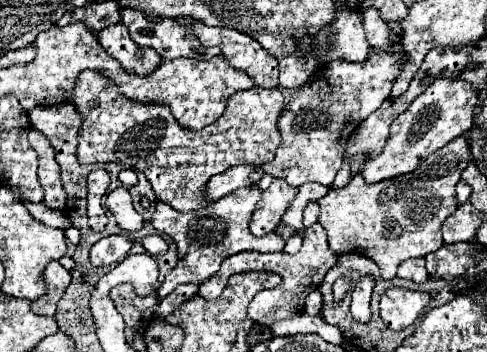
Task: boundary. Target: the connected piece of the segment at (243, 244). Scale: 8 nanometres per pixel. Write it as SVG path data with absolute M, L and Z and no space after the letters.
M244 187L238 191L232 191L228 195L224 195L218 201L208 203L202 209L196 209L192 213L180 213L164 203L156 203L156 213L152 217L152 225L160 231L160 233L168 233L174 243L178 245L178 265L166 275L164 283L158 289L158 297L166 297L168 293L172 293L176 289L176 285L182 283L194 283L200 285L206 279L214 277L220 269L220 263L236 253L242 251L256 251L256 253L276 253L284 249L284 239L276 233L270 231L262 237L252 235L250 231L250 219L254 213L256 203L260 201L262 191L258 187Z

